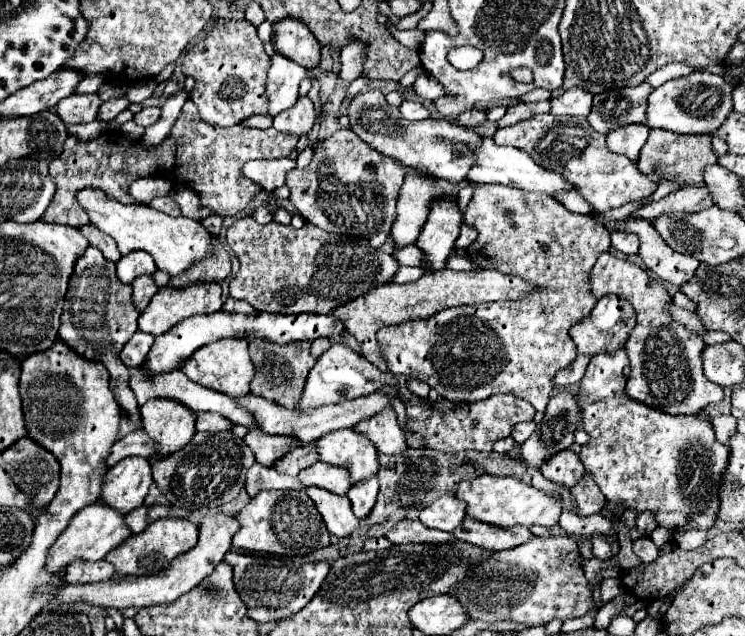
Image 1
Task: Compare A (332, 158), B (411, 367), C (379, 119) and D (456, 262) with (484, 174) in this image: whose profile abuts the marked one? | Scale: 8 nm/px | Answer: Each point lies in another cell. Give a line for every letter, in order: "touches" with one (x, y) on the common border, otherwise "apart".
A: apart
B: touches (516, 187)
C: touches (471, 156)
D: apart

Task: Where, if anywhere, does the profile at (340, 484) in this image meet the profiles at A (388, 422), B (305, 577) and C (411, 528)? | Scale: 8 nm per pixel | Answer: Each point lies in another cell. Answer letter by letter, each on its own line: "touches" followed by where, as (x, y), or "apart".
A: apart
B: apart
C: apart

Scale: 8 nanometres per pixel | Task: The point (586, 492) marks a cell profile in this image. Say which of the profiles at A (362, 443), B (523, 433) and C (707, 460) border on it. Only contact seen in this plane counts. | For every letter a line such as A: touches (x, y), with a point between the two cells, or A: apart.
A: apart
B: apart
C: touches (597, 485)

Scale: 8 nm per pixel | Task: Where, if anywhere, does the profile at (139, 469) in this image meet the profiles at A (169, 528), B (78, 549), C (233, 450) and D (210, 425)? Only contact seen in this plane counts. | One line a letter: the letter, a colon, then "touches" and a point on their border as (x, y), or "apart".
A: apart
B: touches (112, 507)
C: touches (151, 472)
D: apart

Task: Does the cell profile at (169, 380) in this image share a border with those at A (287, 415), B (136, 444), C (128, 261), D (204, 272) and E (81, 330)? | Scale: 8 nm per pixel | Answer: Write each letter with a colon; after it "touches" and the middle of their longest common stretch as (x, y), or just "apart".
A: touches (245, 409)
B: apart
C: apart
D: apart
E: touches (131, 389)

